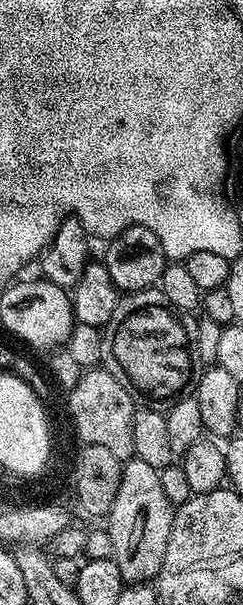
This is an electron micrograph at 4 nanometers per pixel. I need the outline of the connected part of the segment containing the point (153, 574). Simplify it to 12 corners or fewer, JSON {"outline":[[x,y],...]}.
{"outline":[[122,466],[107,516],[126,584],[156,580],[173,503],[158,468]]}

